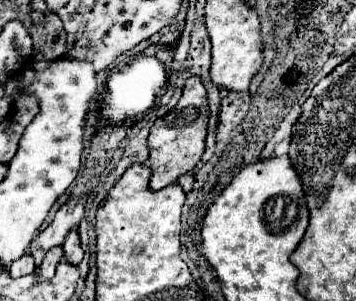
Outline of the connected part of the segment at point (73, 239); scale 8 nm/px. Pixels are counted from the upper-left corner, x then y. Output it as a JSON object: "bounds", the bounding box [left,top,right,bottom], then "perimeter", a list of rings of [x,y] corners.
{"bounds":[62,230,84,266],"perimeter":[[[72,230],[72,232],[68,234],[66,242],[62,244],[62,250],[64,250],[64,258],[66,258],[66,262],[70,262],[70,264],[74,264],[74,266],[80,264],[84,252],[82,252],[80,238],[78,238],[78,232],[76,232],[76,230]]]}

